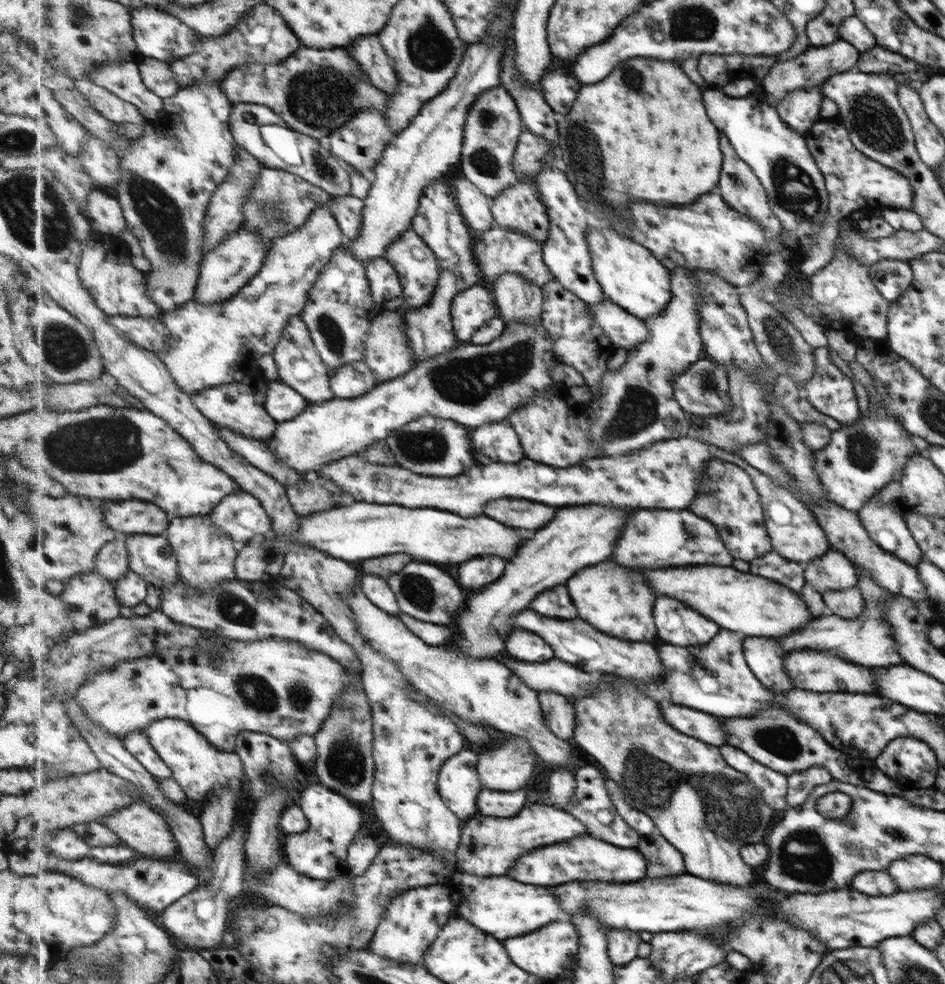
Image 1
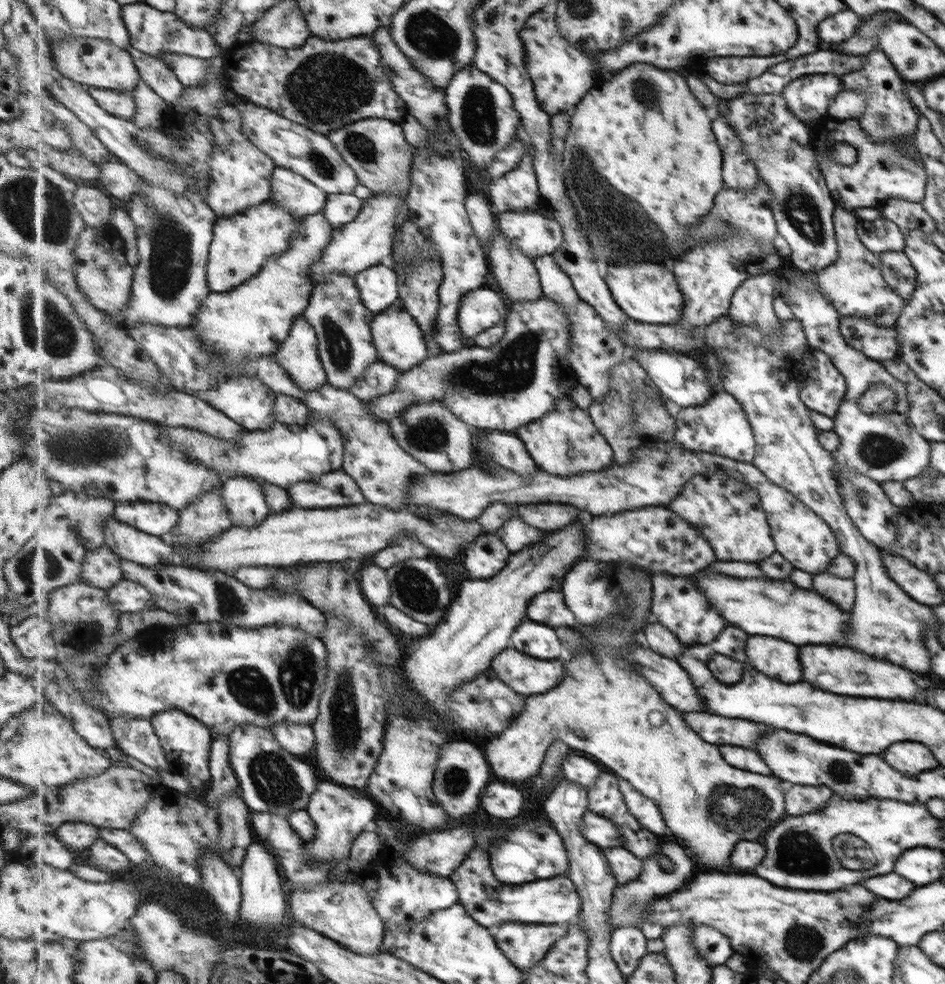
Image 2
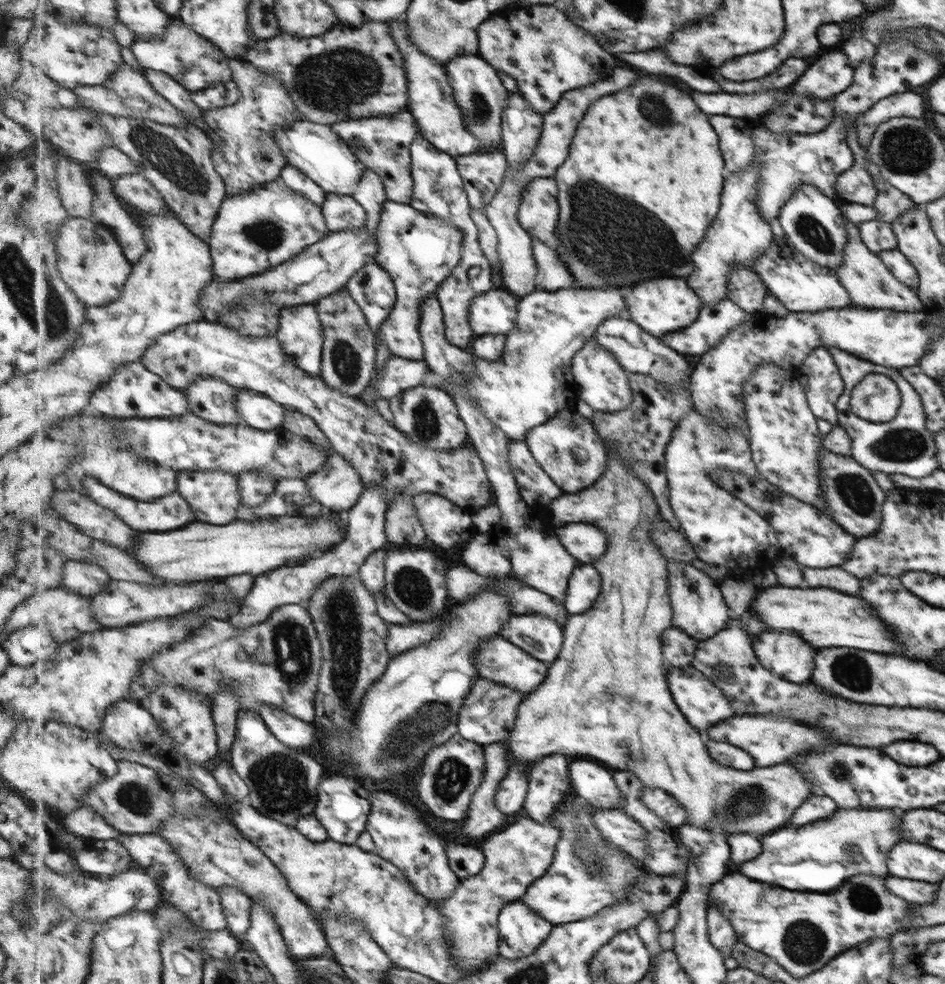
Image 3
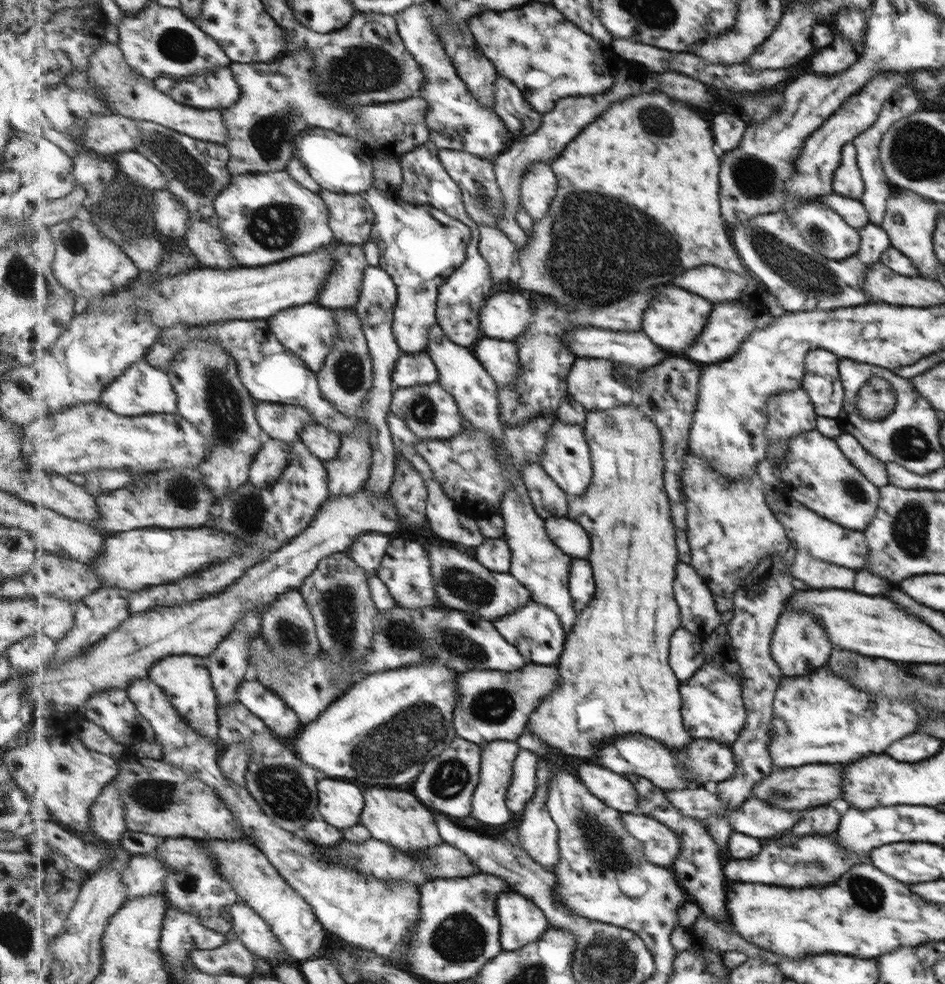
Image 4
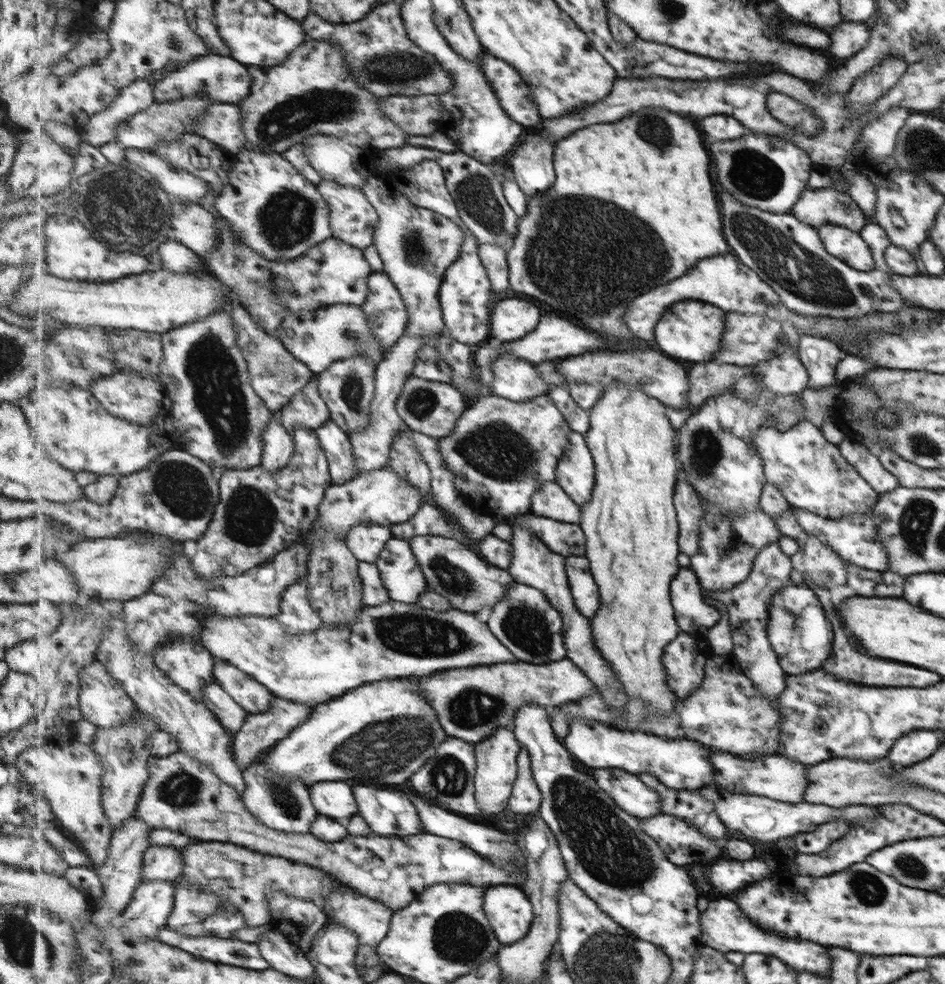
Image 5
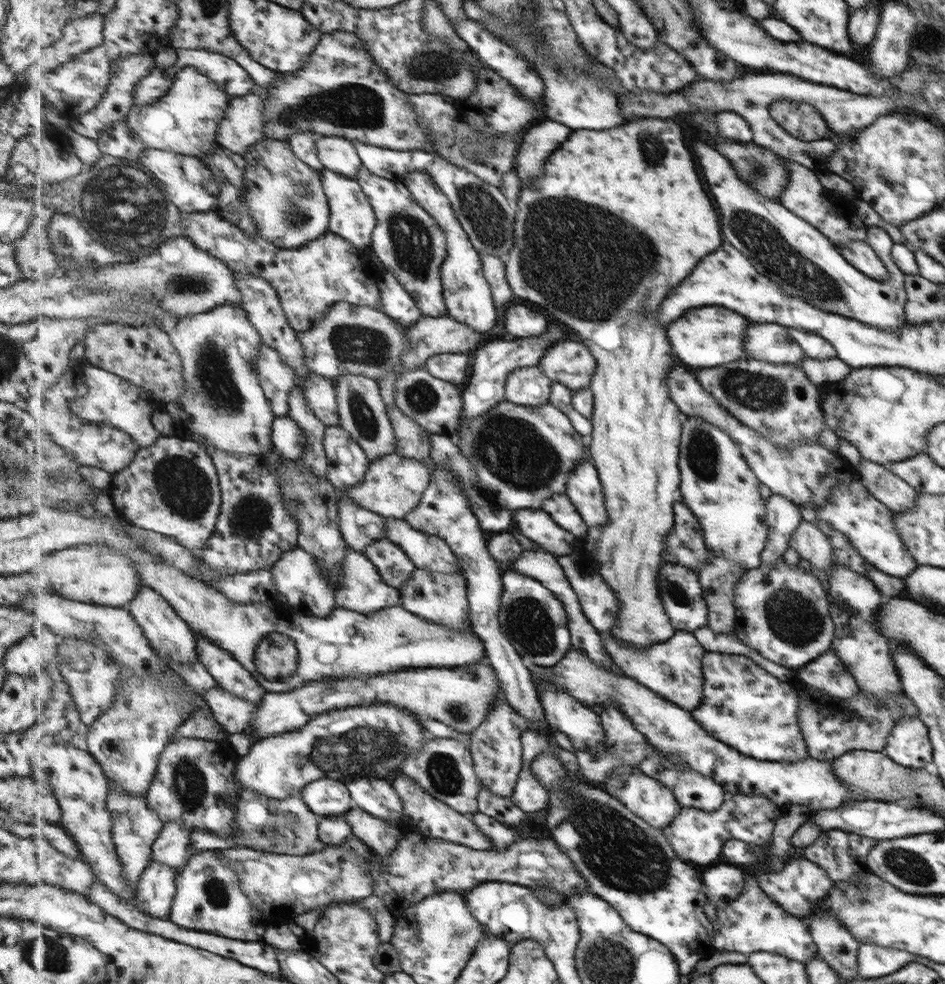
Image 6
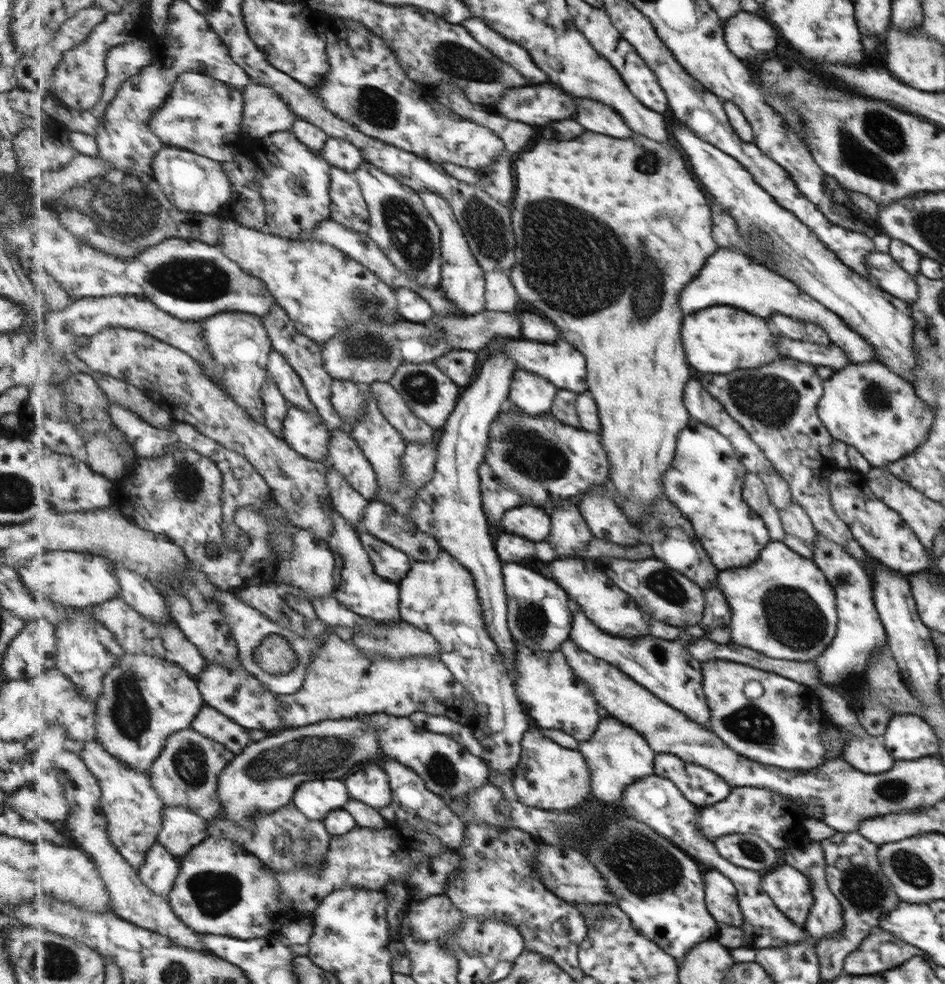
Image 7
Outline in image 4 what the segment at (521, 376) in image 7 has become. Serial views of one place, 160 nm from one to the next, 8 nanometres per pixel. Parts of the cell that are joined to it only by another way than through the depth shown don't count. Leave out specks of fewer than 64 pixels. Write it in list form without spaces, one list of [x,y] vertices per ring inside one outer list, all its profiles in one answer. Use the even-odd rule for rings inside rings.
[[[482,336],[472,347],[483,367],[490,372],[493,379],[507,388],[517,382],[519,378],[518,346],[513,341],[502,341]]]

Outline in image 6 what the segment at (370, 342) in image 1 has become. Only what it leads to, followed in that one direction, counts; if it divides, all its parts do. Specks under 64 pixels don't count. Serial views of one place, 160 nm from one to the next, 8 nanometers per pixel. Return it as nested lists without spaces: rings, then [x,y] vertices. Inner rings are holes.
[[[365,165],[360,168],[357,180],[378,216],[371,248],[384,270],[393,274],[407,288],[407,293],[415,298],[425,317],[447,315],[442,285],[442,265],[448,254],[445,230],[413,198],[412,192],[403,182],[373,174]]]

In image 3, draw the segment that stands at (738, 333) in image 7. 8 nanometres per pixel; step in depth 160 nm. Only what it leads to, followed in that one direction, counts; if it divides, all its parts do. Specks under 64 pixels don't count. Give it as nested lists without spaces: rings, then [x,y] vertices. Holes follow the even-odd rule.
[[[655,278],[649,282],[638,282],[631,288],[624,288],[622,294],[627,299],[629,318],[639,323],[649,334],[659,338],[691,326],[698,319],[702,308],[702,300],[687,278]]]

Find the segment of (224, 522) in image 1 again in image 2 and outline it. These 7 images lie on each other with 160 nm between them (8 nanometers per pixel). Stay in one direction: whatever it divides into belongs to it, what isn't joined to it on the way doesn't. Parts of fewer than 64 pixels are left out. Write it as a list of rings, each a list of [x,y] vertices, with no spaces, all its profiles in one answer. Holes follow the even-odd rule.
[[[231,477],[225,481],[222,491],[234,526],[256,526],[272,514],[262,484],[253,478]]]

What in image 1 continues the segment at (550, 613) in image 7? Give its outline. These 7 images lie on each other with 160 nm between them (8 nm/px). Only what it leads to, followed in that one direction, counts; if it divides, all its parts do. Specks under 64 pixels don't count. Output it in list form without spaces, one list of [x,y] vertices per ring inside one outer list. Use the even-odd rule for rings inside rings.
[[[524,628],[515,630],[506,640],[505,655],[524,662],[545,662],[553,659],[555,651],[538,634]]]

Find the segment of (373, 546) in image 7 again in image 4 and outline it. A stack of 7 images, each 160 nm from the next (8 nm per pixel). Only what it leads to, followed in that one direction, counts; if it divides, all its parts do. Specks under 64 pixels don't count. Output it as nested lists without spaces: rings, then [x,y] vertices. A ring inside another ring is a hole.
[[[402,539],[391,540],[390,548],[377,575],[383,579],[383,582],[386,582],[387,588],[394,595],[399,607],[411,610],[425,609],[435,606],[435,602],[439,600],[430,556],[427,550],[417,542]]]

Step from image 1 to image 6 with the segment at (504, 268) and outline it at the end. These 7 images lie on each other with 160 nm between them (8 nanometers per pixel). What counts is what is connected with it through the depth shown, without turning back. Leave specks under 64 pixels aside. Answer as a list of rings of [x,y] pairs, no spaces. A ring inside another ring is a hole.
[[[547,120],[529,132],[524,132],[516,154],[516,168],[524,182],[535,180],[545,174],[547,158],[573,134],[569,126]]]

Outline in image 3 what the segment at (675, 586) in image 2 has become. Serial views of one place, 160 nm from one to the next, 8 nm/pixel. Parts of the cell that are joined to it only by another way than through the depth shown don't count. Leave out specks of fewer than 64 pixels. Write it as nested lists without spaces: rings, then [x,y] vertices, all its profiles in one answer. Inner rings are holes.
[[[669,562],[669,598],[673,607],[674,627],[686,631],[699,641],[707,640],[725,628],[727,607],[709,575],[685,562]]]

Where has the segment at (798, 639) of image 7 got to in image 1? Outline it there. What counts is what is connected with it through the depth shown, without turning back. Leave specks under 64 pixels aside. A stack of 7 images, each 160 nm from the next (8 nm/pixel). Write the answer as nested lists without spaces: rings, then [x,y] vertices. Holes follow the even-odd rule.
[[[751,637],[743,640],[743,654],[750,670],[755,670],[754,677],[771,692],[783,692],[792,688],[786,675],[782,658],[786,654],[775,640],[767,637]]]

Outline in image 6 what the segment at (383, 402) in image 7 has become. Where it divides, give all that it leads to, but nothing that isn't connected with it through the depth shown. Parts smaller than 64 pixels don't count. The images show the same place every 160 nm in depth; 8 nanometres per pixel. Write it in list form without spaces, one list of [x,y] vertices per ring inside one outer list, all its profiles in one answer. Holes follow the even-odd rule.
[[[389,406],[388,414],[398,438],[397,453],[415,460],[430,462],[431,432],[425,430],[415,419],[409,418],[398,406]]]

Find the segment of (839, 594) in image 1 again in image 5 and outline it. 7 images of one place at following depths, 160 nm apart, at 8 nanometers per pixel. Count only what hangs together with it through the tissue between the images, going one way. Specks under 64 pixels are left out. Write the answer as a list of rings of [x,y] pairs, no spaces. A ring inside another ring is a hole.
[[[802,535],[797,552],[789,558],[792,570],[805,574],[815,586],[846,585],[846,563],[814,536]]]

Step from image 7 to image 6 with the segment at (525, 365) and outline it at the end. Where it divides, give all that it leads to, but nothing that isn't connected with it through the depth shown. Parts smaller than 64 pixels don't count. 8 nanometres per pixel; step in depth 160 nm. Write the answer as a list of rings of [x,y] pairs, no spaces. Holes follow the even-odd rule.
[[[569,339],[554,344],[539,367],[554,383],[563,383],[578,391],[590,388],[597,362],[588,346]]]

